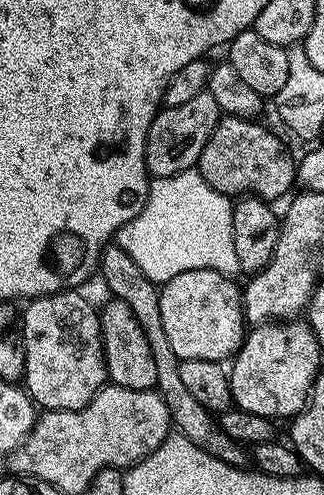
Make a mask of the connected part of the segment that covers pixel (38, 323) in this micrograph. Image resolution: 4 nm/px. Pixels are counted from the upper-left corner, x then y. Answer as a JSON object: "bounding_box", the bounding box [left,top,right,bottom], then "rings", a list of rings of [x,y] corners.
{"bounding_box":[21,291,108,411],"rings":[[[58,291],[56,293],[44,293],[34,299],[26,302],[27,310],[23,313],[23,337],[21,336],[21,344],[23,346],[23,354],[25,355],[25,388],[30,393],[32,400],[36,406],[42,407],[47,411],[57,409],[80,409],[85,407],[93,399],[93,395],[97,390],[103,388],[108,380],[107,361],[103,357],[103,335],[99,332],[99,313],[94,309],[85,298],[79,294],[79,291]]]}

